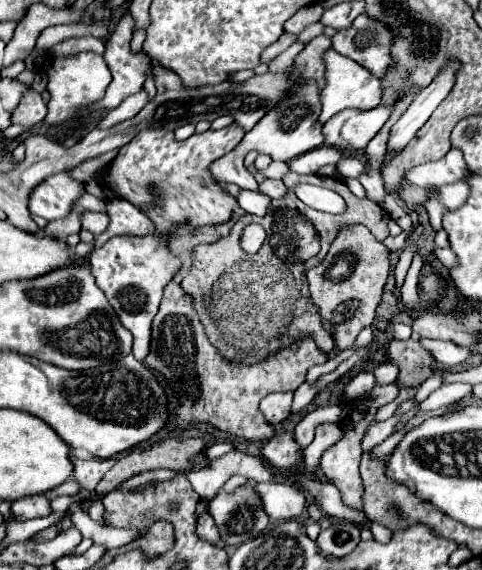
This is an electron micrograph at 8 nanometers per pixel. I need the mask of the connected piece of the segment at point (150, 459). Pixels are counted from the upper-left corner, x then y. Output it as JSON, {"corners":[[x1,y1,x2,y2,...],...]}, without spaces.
{"corners":[[193,437,193,439,167,439,165,443,159,443,159,445,153,445,149,449,135,449,127,455,123,455,117,465,107,471,107,475,99,481,97,485,97,495,99,497,105,497,109,491,113,491,119,483,131,479,133,475,139,475,139,473,145,473,145,471,153,471,153,469,171,469,171,471,187,471,191,467,195,467,197,463,205,461,205,441,199,439,199,437]]}

